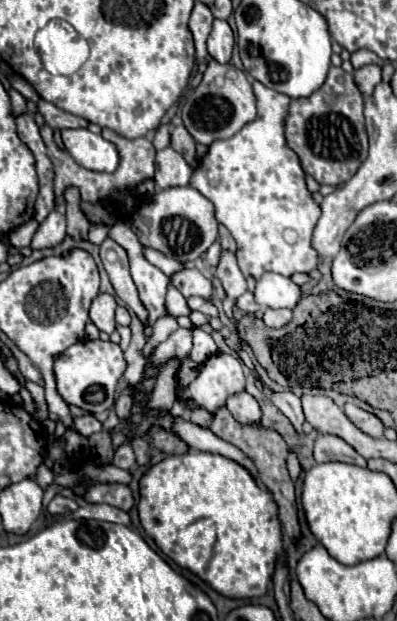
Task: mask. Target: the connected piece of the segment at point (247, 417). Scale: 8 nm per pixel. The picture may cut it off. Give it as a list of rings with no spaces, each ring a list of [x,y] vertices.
[[[240,392],[228,398],[226,408],[230,410],[230,414],[240,420],[240,424],[252,424],[258,426],[262,422],[262,410],[260,404],[256,402],[254,396],[250,396],[248,392]]]

